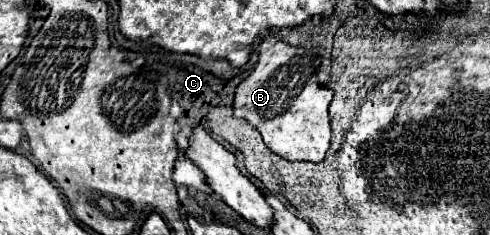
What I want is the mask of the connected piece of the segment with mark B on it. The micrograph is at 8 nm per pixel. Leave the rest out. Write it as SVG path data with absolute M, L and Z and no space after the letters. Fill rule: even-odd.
M268 38L260 44L260 60L252 74L236 88L234 96L234 116L246 118L260 134L264 144L278 156L286 160L306 160L306 162L322 162L324 154L330 148L330 118L328 106L332 102L334 92L324 88L316 80L316 72L320 66L320 58L308 48L294 48L282 40Z

